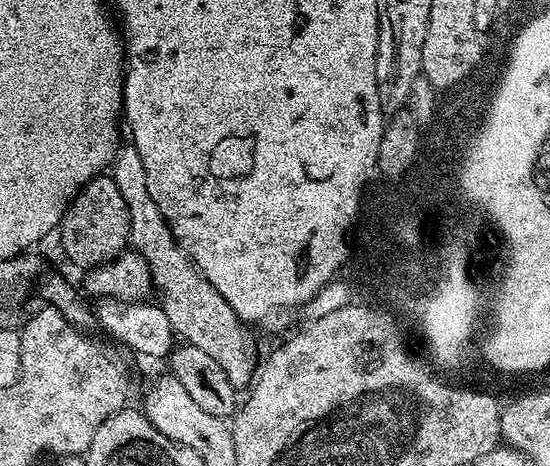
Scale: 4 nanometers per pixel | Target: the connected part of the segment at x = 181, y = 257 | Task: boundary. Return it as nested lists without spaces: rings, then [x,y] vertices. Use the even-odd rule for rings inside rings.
[[[148,184],[144,185],[142,207],[126,203],[126,211],[130,211],[128,235],[131,248],[139,253],[148,265],[158,297],[160,293],[160,306],[170,320],[175,334],[187,344],[216,359],[234,388],[247,388],[253,380],[258,356],[256,357],[256,343],[245,322],[240,320],[226,299],[219,295],[217,288],[201,275],[192,260],[184,254],[162,211],[158,211],[158,203],[154,203]]]

